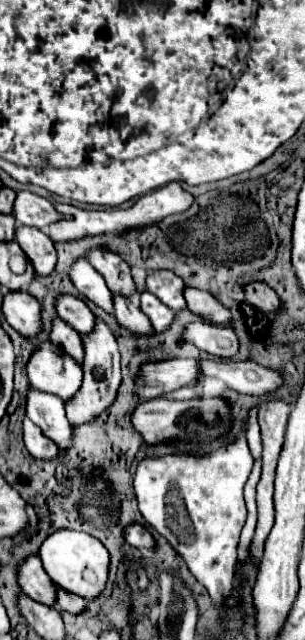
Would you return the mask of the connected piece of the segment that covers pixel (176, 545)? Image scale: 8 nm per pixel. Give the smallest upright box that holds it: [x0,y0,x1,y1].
[135,433,253,613]

